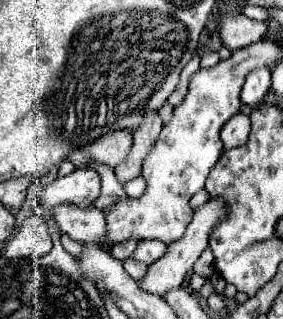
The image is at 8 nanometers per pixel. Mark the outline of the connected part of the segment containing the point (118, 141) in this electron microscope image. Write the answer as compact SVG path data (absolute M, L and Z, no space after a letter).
M124 129L124 131L108 133L84 149L72 151L68 155L68 159L76 167L86 167L90 163L116 167L118 163L122 163L126 159L130 147L132 147L132 131Z

